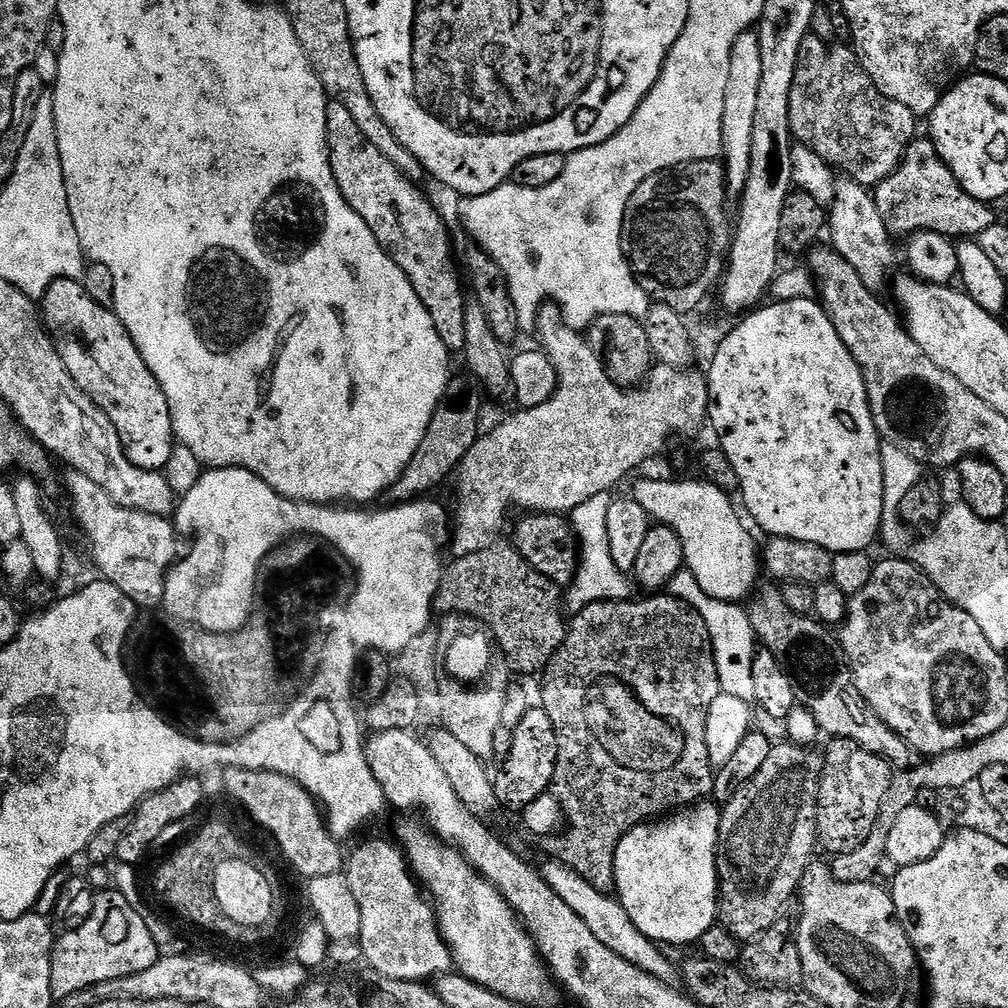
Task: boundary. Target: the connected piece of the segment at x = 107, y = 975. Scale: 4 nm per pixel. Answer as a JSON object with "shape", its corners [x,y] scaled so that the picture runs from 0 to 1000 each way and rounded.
{"shape":[[[114,883],[96,884],[88,909],[72,921],[75,922],[65,926],[61,933],[59,930],[52,938],[50,978],[56,994],[95,976],[149,962],[161,947],[161,940],[150,930],[140,903],[134,902]]]}

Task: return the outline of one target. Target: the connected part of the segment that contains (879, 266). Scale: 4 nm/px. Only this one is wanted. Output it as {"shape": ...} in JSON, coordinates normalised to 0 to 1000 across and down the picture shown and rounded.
{"shape":[[[840,177],[834,178],[829,185],[829,191],[823,205],[819,210],[819,226],[823,231],[825,229],[824,245],[829,247],[847,268],[851,268],[851,276],[859,280],[859,288],[870,292],[876,291],[877,281],[886,273],[885,265],[889,262],[889,250],[885,247],[887,235],[884,230],[879,228],[879,222],[875,220],[875,214],[871,212],[868,193],[858,184],[849,182],[848,179]]]}

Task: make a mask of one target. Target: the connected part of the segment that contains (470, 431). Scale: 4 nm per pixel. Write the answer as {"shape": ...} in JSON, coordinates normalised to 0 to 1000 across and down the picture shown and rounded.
{"shape":[[[449,372],[445,376],[440,394],[437,396],[437,402],[433,404],[431,415],[427,415],[423,435],[419,435],[415,446],[411,446],[411,454],[407,454],[407,462],[403,462],[395,478],[391,478],[383,489],[384,495],[387,494],[386,497],[403,500],[406,496],[415,496],[430,489],[427,487],[435,483],[447,468],[449,471],[455,465],[466,442],[470,442],[470,438],[476,436],[478,432],[478,426],[476,426],[478,389],[471,376],[460,373]]]}

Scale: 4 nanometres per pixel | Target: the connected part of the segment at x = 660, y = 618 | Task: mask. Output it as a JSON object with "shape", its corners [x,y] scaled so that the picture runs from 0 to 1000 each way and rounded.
{"shape":[[[643,589],[639,592],[640,595],[595,595],[592,599],[581,601],[576,607],[570,608],[563,620],[558,641],[538,668],[540,680],[536,683],[535,697],[546,710],[546,717],[550,720],[550,728],[554,732],[554,752],[546,786],[557,798],[559,813],[562,814],[562,822],[563,821],[563,825],[557,824],[543,834],[543,848],[570,863],[594,885],[606,886],[610,882],[611,844],[615,832],[626,821],[650,814],[660,808],[678,804],[707,789],[708,763],[700,744],[700,708],[704,704],[704,696],[708,696],[708,692],[712,692],[715,686],[704,625],[697,613],[680,595],[674,595],[666,589]]]}

